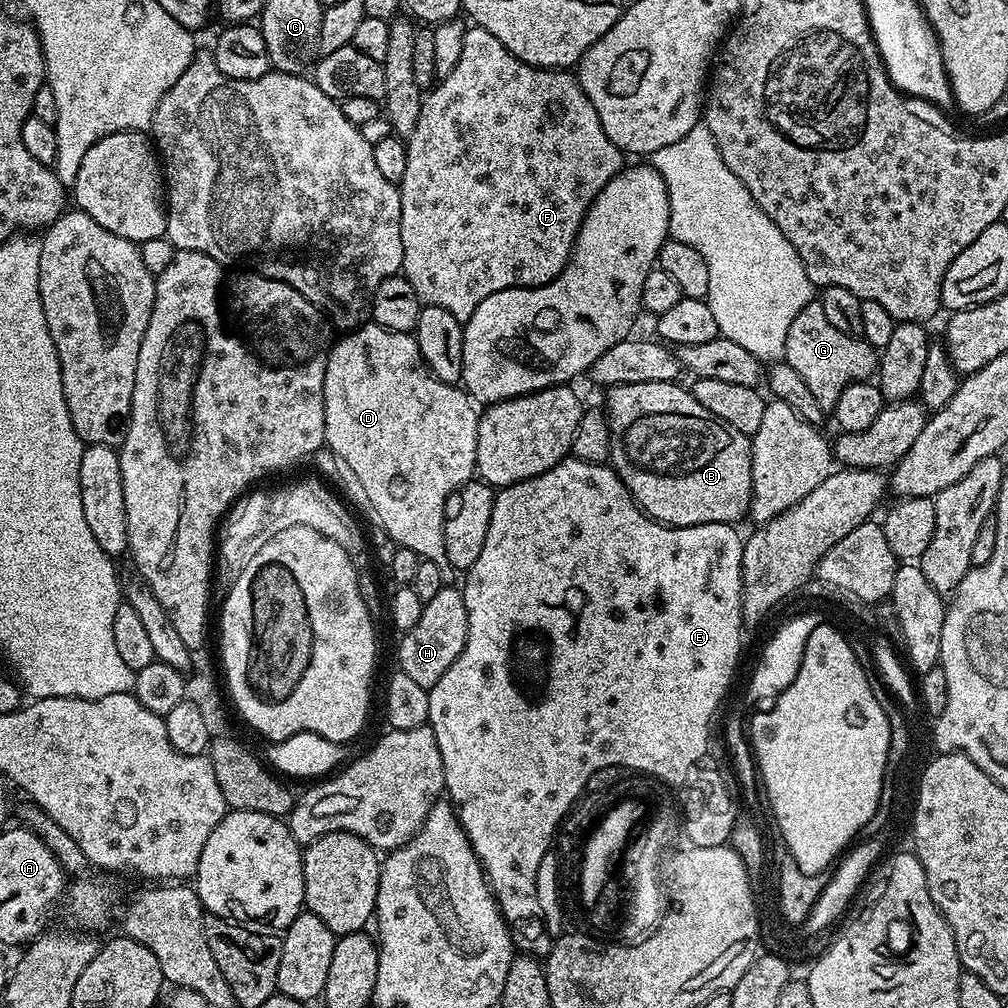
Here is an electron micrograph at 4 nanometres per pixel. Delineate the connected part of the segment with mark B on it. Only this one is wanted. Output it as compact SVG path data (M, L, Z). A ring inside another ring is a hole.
M634 382L633 384L614 384L607 389L608 429L610 430L610 466L622 478L622 482L628 487L628 493L636 500L636 504L652 520L659 524L670 524L673 528L685 528L686 526L698 526L699 524L731 524L739 525L743 516L749 515L748 507L752 501L752 442L749 436L742 434L742 430L734 430L722 418L714 418L698 398L694 398L687 387L679 388L676 382Z

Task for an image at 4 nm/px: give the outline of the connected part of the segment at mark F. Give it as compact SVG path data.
M475 26L469 27L462 38L462 54L458 57L458 66L454 66L454 70L450 70L450 74L443 77L421 99L418 126L414 126L414 134L406 138L406 143L406 174L402 174L398 185L402 206L400 229L404 247L402 275L408 279L410 286L414 286L414 294L418 294L420 301L442 306L442 310L450 310L450 314L454 314L461 321L468 320L470 314L478 310L478 302L482 302L482 298L490 298L490 294L498 290L523 290L537 288L539 284L549 284L568 264L588 207L592 205L602 186L606 186L606 182L619 174L626 164L625 153L618 146L614 146L610 138L606 138L606 130L602 130L602 122L590 98L586 98L586 94L580 89L580 81L571 71L530 66L514 58L514 54L510 54L510 50L506 50L506 46L502 46L502 42L498 42L498 38L490 34L490 30Z

